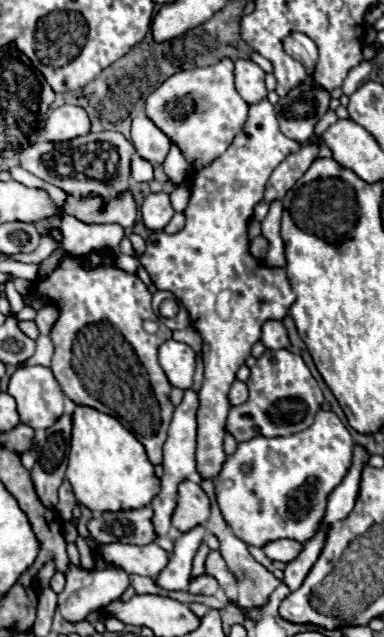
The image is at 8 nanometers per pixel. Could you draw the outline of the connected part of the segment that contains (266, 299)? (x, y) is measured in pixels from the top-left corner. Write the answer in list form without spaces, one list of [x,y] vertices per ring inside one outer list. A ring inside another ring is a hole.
[[[264,99],[256,105],[250,105],[246,125],[244,125],[242,133],[238,133],[234,137],[234,141],[226,149],[226,153],[220,155],[208,167],[194,173],[192,197],[190,197],[190,203],[184,211],[184,215],[186,215],[184,229],[174,233],[172,237],[158,237],[158,233],[150,233],[150,237],[146,241],[146,251],[138,259],[140,265],[148,271],[156,289],[164,289],[164,291],[174,293],[176,299],[188,309],[192,325],[202,335],[204,383],[202,383],[202,389],[198,393],[200,395],[200,409],[198,409],[198,447],[196,447],[196,461],[198,461],[196,471],[202,479],[216,477],[226,461],[222,441],[224,441],[226,417],[230,411],[228,391],[230,391],[232,381],[236,379],[238,367],[244,365],[244,361],[250,357],[252,345],[256,341],[260,341],[262,325],[270,319],[282,321],[288,315],[288,309],[296,299],[296,295],[290,287],[290,281],[286,277],[286,269],[260,265],[260,261],[250,255],[246,227],[248,227],[248,219],[252,217],[254,205],[258,201],[262,201],[264,187],[266,187],[268,177],[274,171],[274,167],[280,165],[290,153],[296,153],[296,149],[300,149],[300,147],[302,145],[298,141],[292,141],[292,139],[284,137],[284,133],[280,133],[280,127],[278,127],[278,121],[274,115],[274,107],[268,99]],[[224,289],[232,293],[232,313],[228,319],[222,319],[216,315],[216,297]]]

